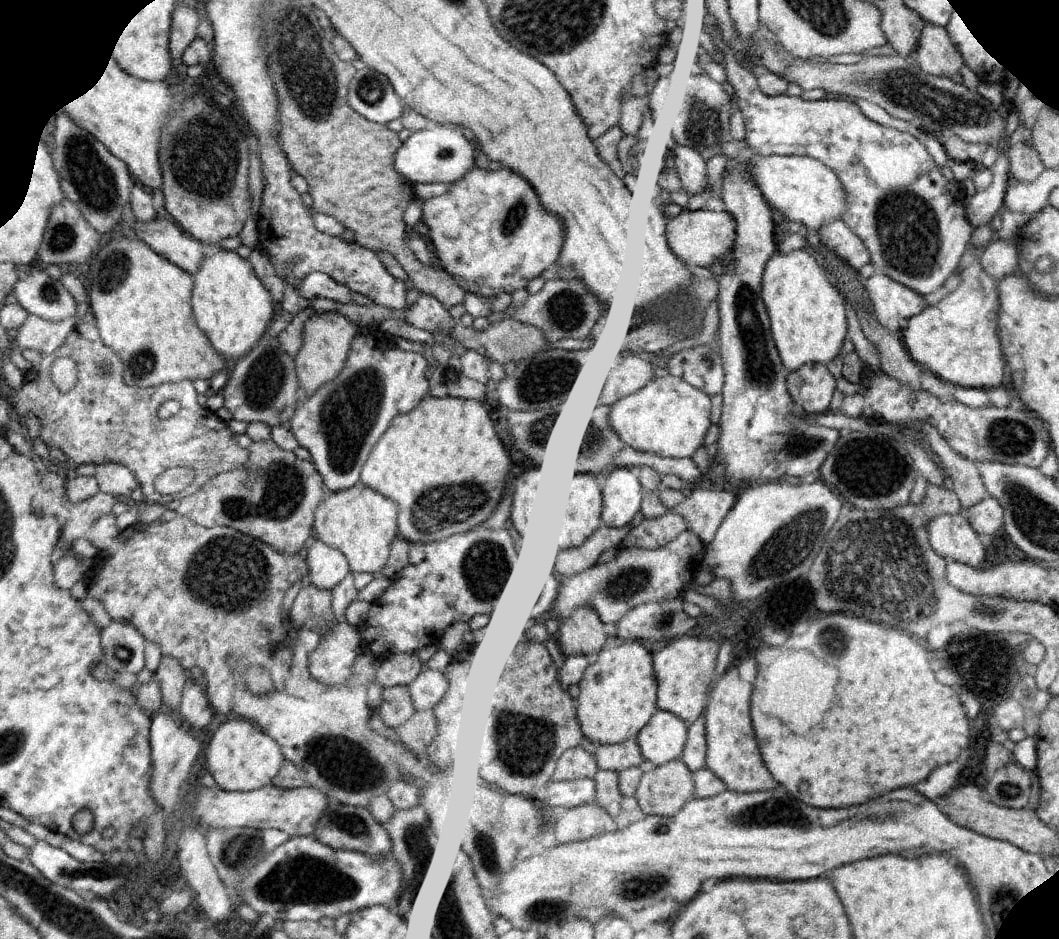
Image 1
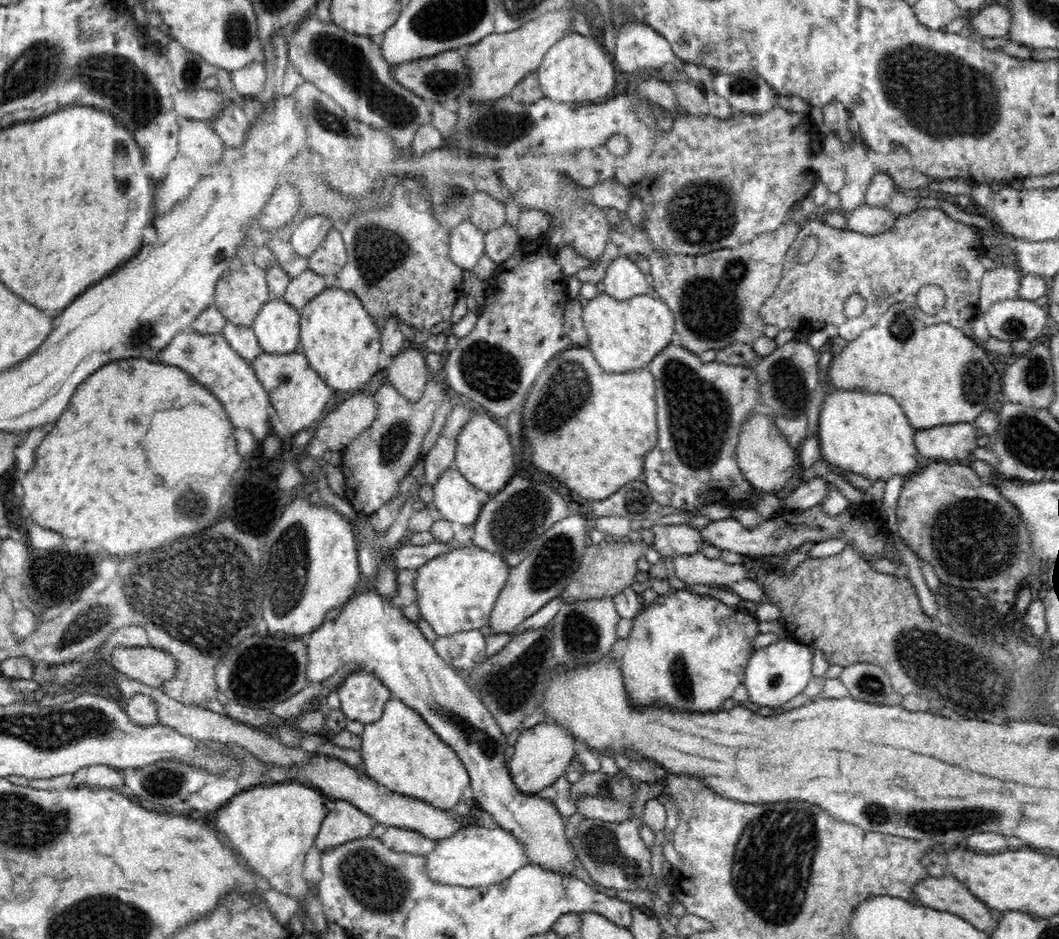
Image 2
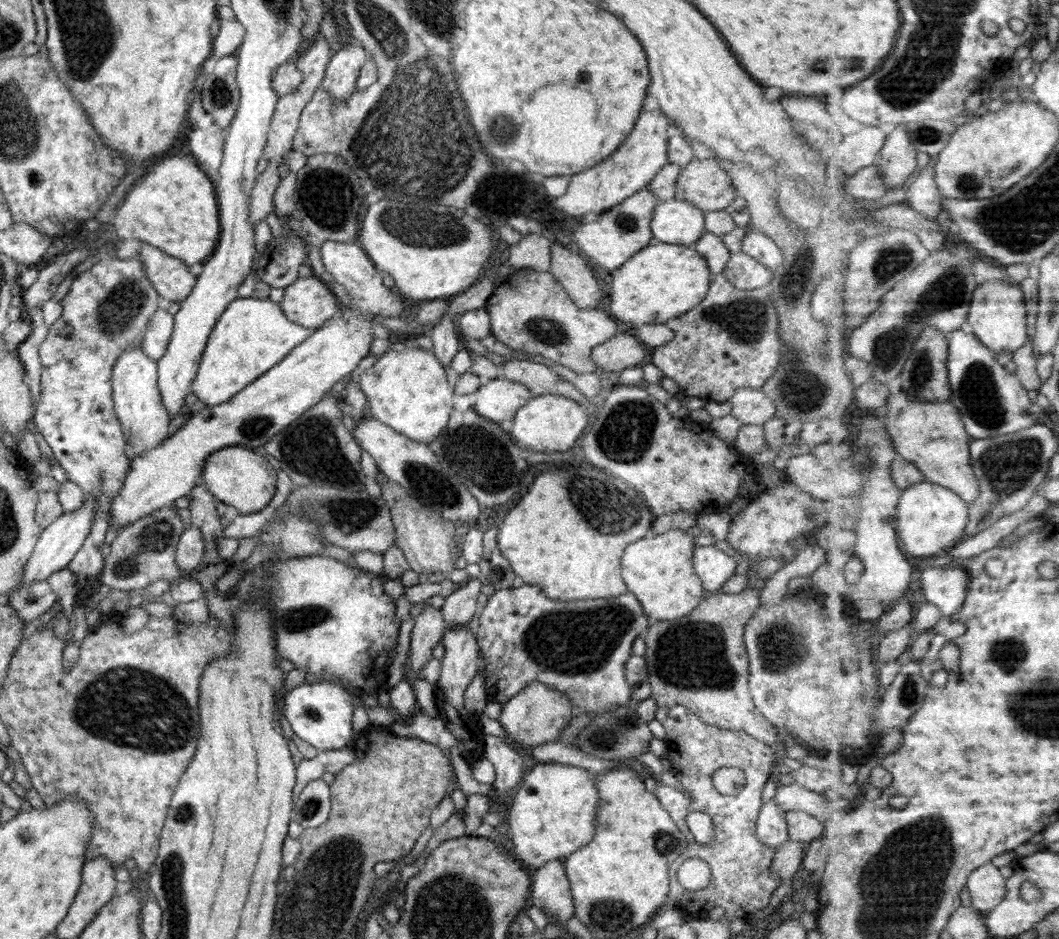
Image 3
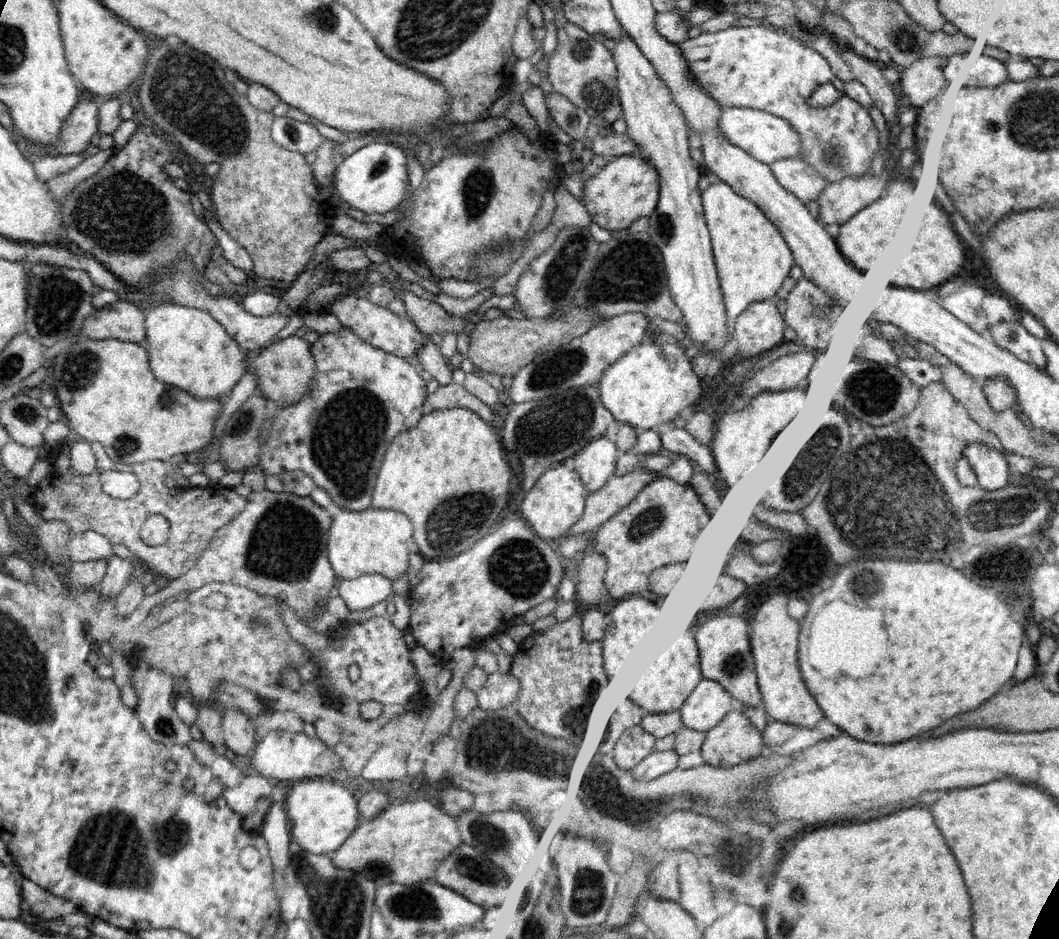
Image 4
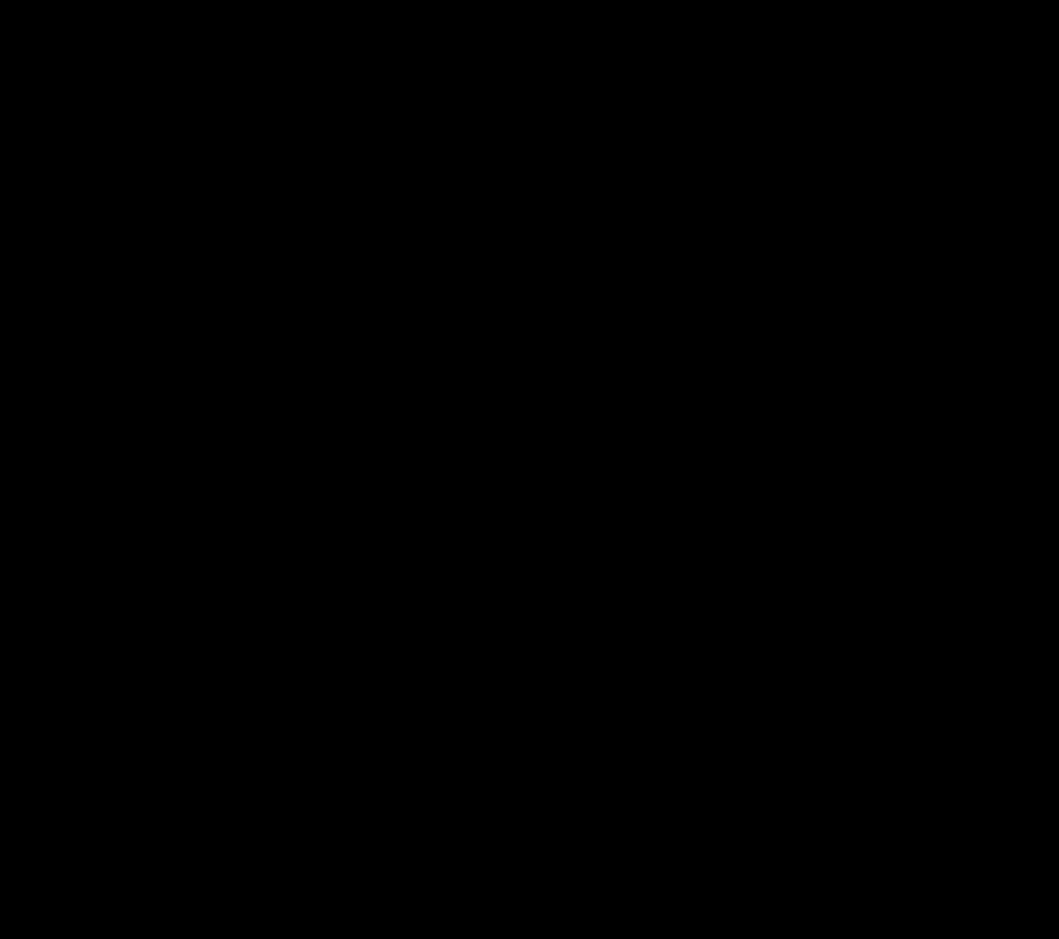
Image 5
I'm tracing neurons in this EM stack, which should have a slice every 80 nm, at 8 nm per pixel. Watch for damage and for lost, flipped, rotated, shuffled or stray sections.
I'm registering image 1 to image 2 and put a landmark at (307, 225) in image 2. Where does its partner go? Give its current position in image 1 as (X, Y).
(572, 801)

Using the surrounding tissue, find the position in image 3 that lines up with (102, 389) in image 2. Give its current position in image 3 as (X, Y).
(615, 43)

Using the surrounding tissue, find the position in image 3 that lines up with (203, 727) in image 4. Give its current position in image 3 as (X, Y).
(893, 662)

